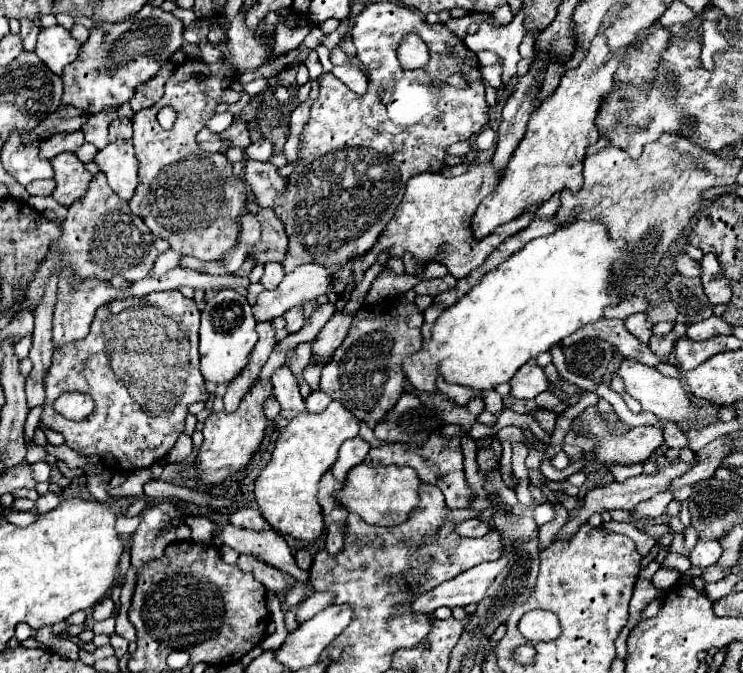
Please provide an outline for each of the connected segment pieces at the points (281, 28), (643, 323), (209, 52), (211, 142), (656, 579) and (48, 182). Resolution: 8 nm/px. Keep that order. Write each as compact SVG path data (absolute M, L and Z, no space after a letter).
M277 24L275 29L275 43L269 61L275 60L275 57L281 53L287 53L298 48L310 31L311 26L309 25L302 29L290 29L285 24Z
M633 313L625 319L625 327L643 343L649 341L651 337L651 329L653 329L653 321L649 321L649 317L645 313Z
M199 43L199 49L201 49L201 57L207 61L207 63L213 63L213 61L217 61L219 57L221 57L221 53L215 49L215 45L213 43Z
M203 129L201 133L197 133L197 141L201 143L201 149L207 153L217 153L217 151L225 151L229 149L233 143L229 139L221 139L219 133L211 131L211 129Z
M659 569L655 575L653 575L653 587L657 587L659 591L667 591L671 587L677 585L677 579L679 579L679 573L677 571L671 571L671 569Z
M37 179L31 185L27 185L29 195L41 195L41 197L51 197L55 191L55 181L53 179Z

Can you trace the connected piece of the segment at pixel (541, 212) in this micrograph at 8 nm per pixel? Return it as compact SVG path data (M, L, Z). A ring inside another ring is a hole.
M556 193L539 207L535 215L535 219L549 219L553 217L560 204L560 193Z

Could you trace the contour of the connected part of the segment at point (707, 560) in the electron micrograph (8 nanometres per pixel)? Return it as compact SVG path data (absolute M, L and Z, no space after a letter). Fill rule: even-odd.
M697 539L695 547L689 551L689 561L691 561L691 569L695 567L707 567L707 565L713 565L717 563L721 557L721 547L717 541L703 541L703 539Z

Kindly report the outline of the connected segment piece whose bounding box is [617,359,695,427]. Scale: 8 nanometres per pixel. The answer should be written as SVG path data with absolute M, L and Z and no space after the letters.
M623 359L617 373L623 377L627 393L631 397L635 397L645 411L651 411L657 417L671 421L679 427L685 427L691 423L691 419L693 419L691 415L695 415L695 403L689 399L689 393L683 389L679 379L665 377L655 367L647 367L647 365L641 365L637 361L631 361L631 359Z

